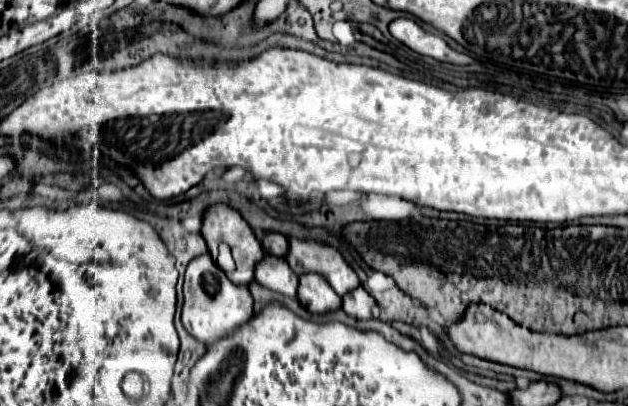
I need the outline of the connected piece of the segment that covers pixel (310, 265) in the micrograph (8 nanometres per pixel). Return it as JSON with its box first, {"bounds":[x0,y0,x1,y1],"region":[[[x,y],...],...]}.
{"bounds":[286,238,360,296],"region":[[[288,238],[288,246],[290,248],[286,262],[298,276],[306,272],[318,272],[328,278],[330,286],[336,290],[338,296],[344,296],[360,284],[356,272],[336,248],[314,240],[298,238]]]}

